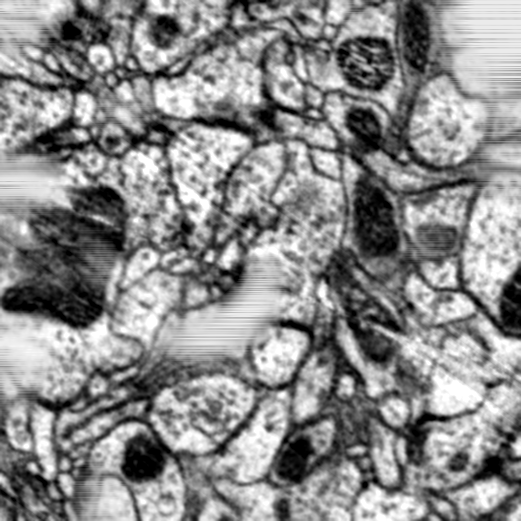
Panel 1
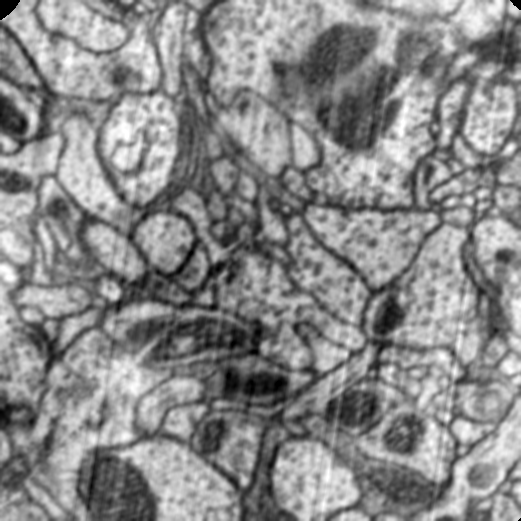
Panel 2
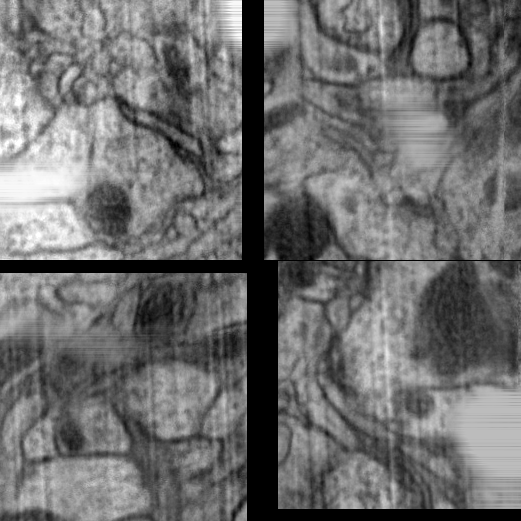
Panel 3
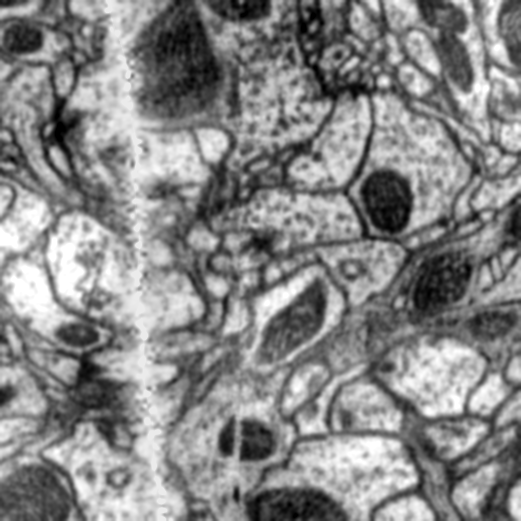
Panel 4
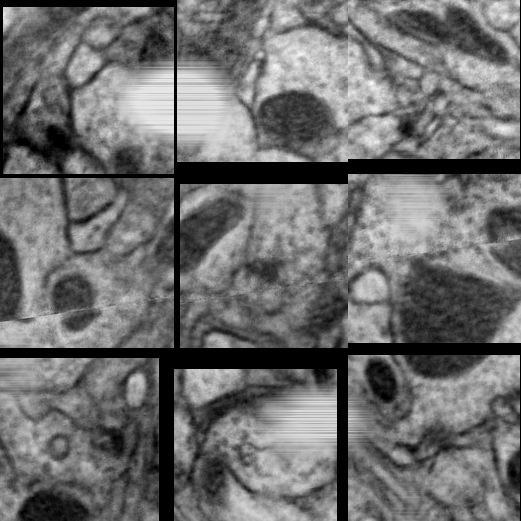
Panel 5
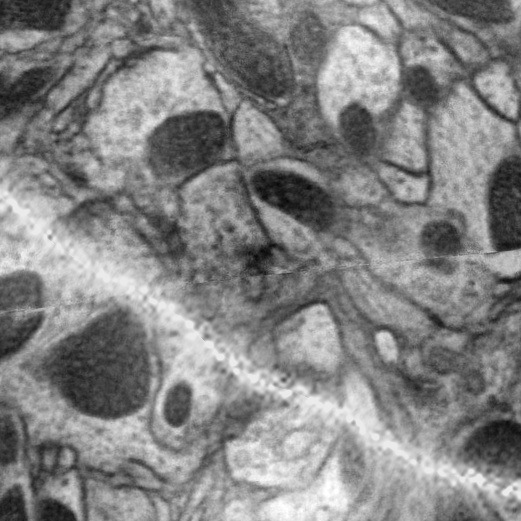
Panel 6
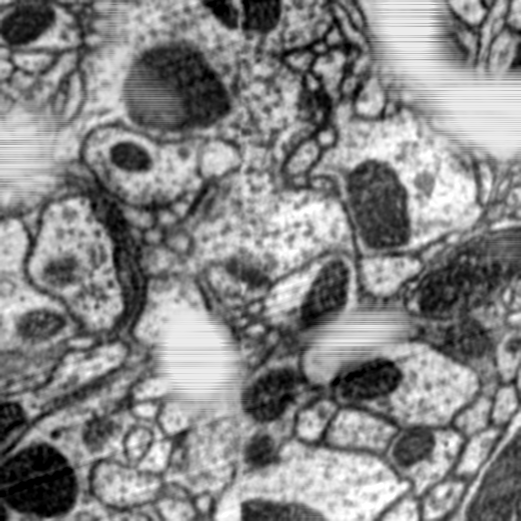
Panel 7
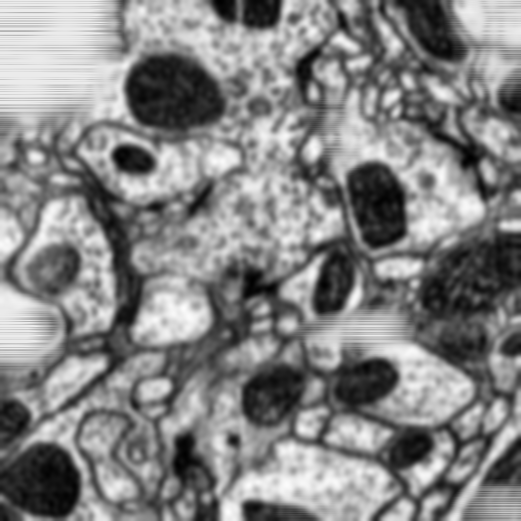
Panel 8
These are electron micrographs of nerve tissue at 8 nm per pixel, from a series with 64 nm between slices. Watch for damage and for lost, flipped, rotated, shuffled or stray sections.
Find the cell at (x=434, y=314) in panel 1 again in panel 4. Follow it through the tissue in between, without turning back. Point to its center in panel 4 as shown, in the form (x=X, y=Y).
(x=305, y=385)

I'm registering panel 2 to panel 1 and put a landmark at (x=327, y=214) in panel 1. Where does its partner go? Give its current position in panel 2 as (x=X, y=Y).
(x=278, y=339)

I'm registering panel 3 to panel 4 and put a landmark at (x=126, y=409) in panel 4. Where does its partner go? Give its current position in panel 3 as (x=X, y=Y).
(x=384, y=138)

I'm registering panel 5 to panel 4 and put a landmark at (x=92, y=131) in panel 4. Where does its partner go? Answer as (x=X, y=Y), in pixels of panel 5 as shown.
(x=421, y=418)

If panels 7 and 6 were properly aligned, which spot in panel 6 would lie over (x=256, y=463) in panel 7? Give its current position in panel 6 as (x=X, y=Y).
(x=454, y=240)

